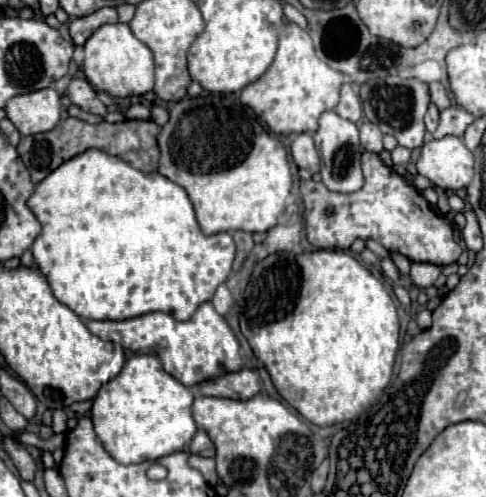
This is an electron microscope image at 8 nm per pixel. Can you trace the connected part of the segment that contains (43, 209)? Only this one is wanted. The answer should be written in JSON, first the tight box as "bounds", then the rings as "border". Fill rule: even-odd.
{"bounds":[27,150,235,320],"border":[[[87,150],[87,152],[77,154],[75,158],[67,160],[63,166],[59,166],[59,170],[53,170],[43,182],[37,184],[33,196],[27,200],[27,206],[31,208],[31,212],[37,216],[37,220],[43,226],[41,234],[35,238],[35,242],[31,246],[35,264],[47,276],[53,296],[61,304],[69,306],[83,320],[127,320],[127,318],[143,316],[149,312],[167,312],[167,314],[172,314],[175,320],[189,320],[203,302],[212,299],[217,286],[223,284],[231,274],[231,266],[235,260],[235,242],[229,232],[205,236],[199,230],[199,224],[195,220],[191,200],[187,198],[187,192],[179,184],[171,182],[169,178],[163,178],[159,172],[141,172],[141,170],[133,168],[131,164],[123,162],[121,158],[109,156],[107,152]]]}

